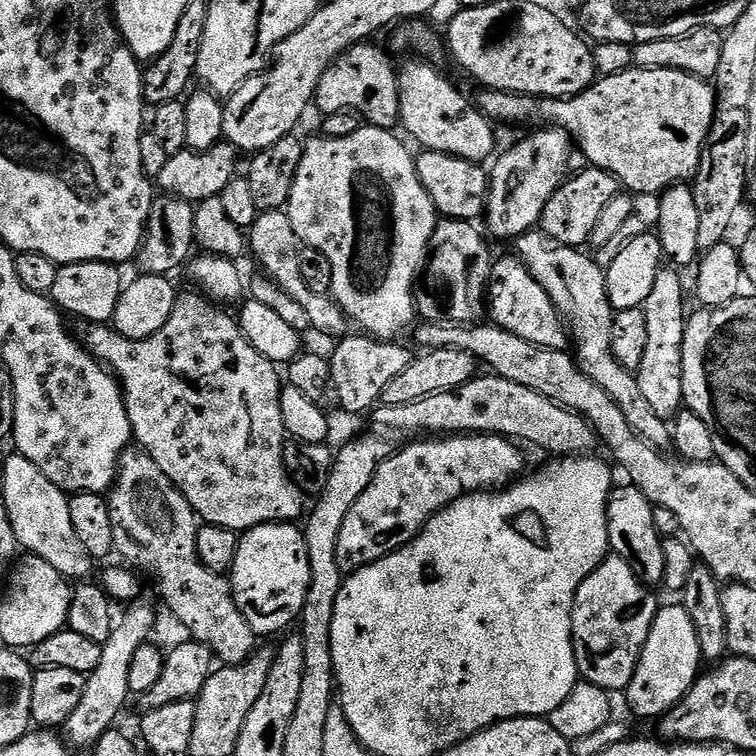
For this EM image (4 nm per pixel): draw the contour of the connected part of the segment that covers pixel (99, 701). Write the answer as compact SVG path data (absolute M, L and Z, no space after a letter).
M137 598L127 605L128 613L124 621L117 623L112 629L112 637L104 643L102 662L87 677L88 685L78 704L78 710L70 714L63 724L63 731L68 731L66 740L71 747L83 750L84 747L94 746L113 727L112 724L120 716L120 711L130 699L130 662L134 662L134 654L149 639L152 627L156 624L156 608L145 598Z

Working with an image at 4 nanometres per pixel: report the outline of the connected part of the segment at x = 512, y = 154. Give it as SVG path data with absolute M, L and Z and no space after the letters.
M548 126L543 130L545 132L536 132L529 140L522 141L517 148L504 153L501 151L495 157L496 165L491 165L486 232L493 241L496 239L515 242L520 236L533 231L546 210L546 202L554 198L554 194L569 175L568 163L572 160L572 152L574 156L572 137L560 128Z

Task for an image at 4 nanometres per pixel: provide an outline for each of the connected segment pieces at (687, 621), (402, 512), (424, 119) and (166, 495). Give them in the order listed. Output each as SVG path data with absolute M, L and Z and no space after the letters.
M675 602L665 608L664 605L657 607L646 646L642 646L638 666L634 670L634 678L630 678L626 689L629 710L644 720L662 718L677 704L682 704L689 690L696 685L702 672L700 664L702 665L702 657L698 633L683 604Z
M452 434L447 438L424 438L421 444L408 444L404 449L393 451L388 459L383 460L378 466L378 470L374 474L374 478L370 482L370 486L366 486L366 490L362 490L362 494L358 497L358 502L354 502L354 506L350 506L350 510L346 514L346 522L342 522L342 534L338 534L338 566L346 574L351 574L370 566L374 562L378 562L382 558L386 558L391 552L396 552L402 546L410 543L415 536L420 535L420 531L426 526L426 522L430 522L430 518L434 514L438 514L446 506L450 506L458 498L468 496L471 492L486 492L489 490L500 490L505 486L513 483L525 471L524 456L519 452L517 445L513 441L491 434Z
M428 62L420 63L424 64L408 64L398 72L402 128L421 144L421 149L477 162L487 161L487 156L491 157L497 151L497 129L493 121L473 101L471 104L438 69L431 68Z
M129 450L121 456L116 482L110 489L110 518L114 526L115 551L121 552L129 560L125 560L129 565L137 569L145 568L146 571L156 575L156 584L164 595L165 606L176 615L177 622L192 635L189 637L195 643L204 644L211 649L221 665L241 664L249 660L258 648L256 631L238 610L229 577L219 572L211 572L200 561L196 545L198 542L196 511L190 506L190 502L186 502L178 486L174 486L174 482L170 482L166 474L162 474L158 462L154 462L154 458L150 458L147 452Z

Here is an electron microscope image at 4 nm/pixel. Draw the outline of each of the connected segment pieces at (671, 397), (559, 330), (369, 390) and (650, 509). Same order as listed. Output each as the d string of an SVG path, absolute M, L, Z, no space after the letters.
M662 270L658 278L654 278L654 290L650 290L650 298L646 298L643 309L646 314L646 354L642 354L642 366L635 370L635 377L642 395L650 404L658 418L671 421L684 404L684 387L682 386L682 346L686 334L686 311L684 312L684 284L680 281L681 273L676 270Z
M509 254L501 260L499 257L493 263L486 289L486 312L491 323L510 334L518 334L518 338L526 338L526 342L534 342L534 346L559 352L569 347L569 330L551 301L550 294L534 280L526 265L515 255Z
M349 334L339 341L340 344L330 355L334 396L348 412L364 412L375 409L381 403L386 386L412 365L414 353L403 348L403 343L391 340L377 340L367 334Z
M627 482L621 484L621 488L620 485L613 487L608 496L608 547L627 562L630 570L634 570L643 584L663 585L666 554L664 540L658 534L658 526L654 526L654 506L648 501L646 494L642 494L642 490Z

